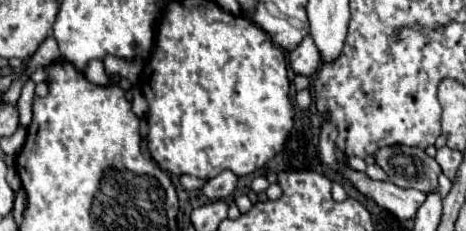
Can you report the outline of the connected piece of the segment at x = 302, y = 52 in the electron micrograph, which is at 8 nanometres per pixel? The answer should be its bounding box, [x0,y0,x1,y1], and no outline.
[288,36,322,76]

